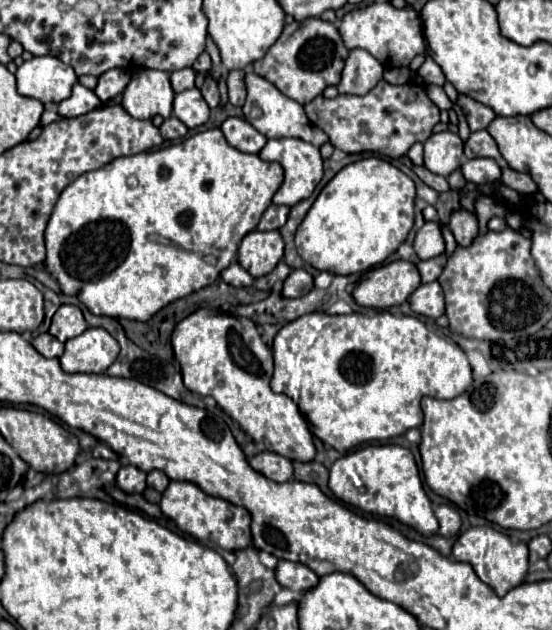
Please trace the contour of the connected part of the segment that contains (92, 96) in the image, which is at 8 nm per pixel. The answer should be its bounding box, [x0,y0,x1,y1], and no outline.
[58,83,102,117]

